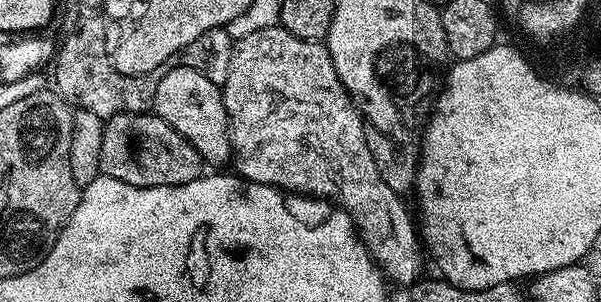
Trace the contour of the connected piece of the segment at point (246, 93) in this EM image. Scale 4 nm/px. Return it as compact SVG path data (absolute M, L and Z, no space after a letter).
M280 26L255 30L255 34L235 40L231 66L227 66L227 82L221 88L221 101L225 104L225 117L229 119L228 147L233 148L236 175L252 184L270 184L289 194L306 192L325 200L337 196L340 211L353 220L357 235L386 281L393 283L394 280L394 285L404 286L422 279L424 272L421 271L425 268L425 260L427 264L427 256L418 225L414 217L413 220L409 217L403 197L383 182L379 166L375 166L375 158L371 158L371 150L367 150L367 125L339 80L339 74L335 74L331 54L324 43L295 38L295 34Z

